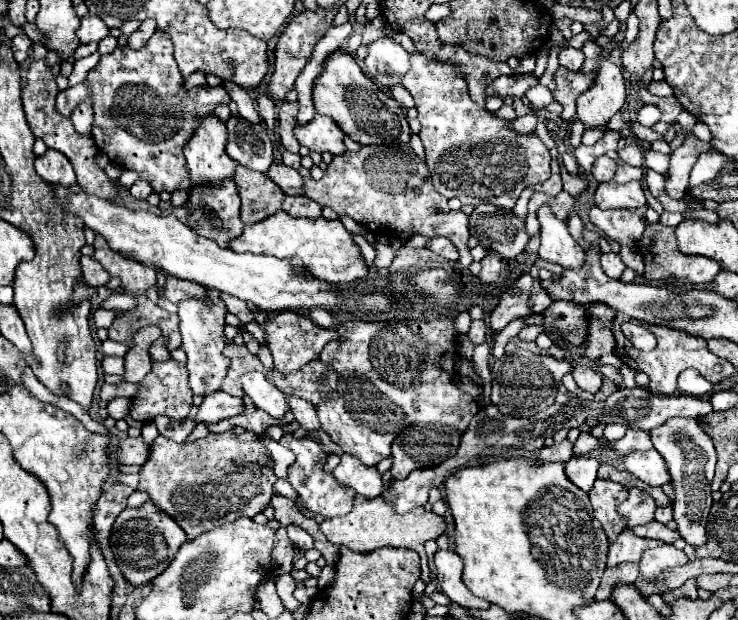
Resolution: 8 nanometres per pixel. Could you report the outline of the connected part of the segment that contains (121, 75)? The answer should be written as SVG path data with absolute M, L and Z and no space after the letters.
M156 30L156 34L146 42L144 48L140 50L130 50L126 48L116 48L112 54L106 54L100 58L98 66L88 72L86 82L70 86L62 90L56 98L56 108L64 116L72 116L76 106L84 100L92 100L92 110L94 110L94 124L92 124L92 138L102 154L110 158L112 164L120 168L134 170L140 178L148 180L156 192L174 192L174 190L188 190L190 188L190 176L186 168L186 160L182 154L184 140L192 136L192 124L196 124L196 116L204 116L208 112L214 112L216 104L220 102L230 102L230 96L226 94L224 86L216 88L194 88L190 92L182 90L182 76L178 70L178 64L174 60L174 48L168 36L164 32Z

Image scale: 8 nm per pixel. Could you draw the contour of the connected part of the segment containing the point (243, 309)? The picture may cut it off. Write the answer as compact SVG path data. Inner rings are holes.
M224 292L220 294L220 300L226 304L226 310L228 310L230 314L234 314L234 316L240 318L242 324L248 324L248 322L254 320L252 312L248 310L248 306L246 306L242 300L238 300L238 298L234 298L234 296L228 296L228 294L224 294Z

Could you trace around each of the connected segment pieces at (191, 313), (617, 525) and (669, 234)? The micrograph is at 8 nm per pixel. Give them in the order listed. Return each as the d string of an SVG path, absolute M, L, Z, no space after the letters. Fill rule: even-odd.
M210 290L210 306L198 300L186 300L178 304L178 318L180 318L180 332L182 332L182 350L188 356L186 368L190 374L190 388L194 394L208 394L208 392L216 392L220 390L220 384L226 376L230 358L226 358L222 354L224 346L226 346L226 336L224 336L224 304L220 304L218 300L220 292L212 292Z
M596 480L592 486L590 502L594 508L594 516L602 522L602 528L608 536L608 540L616 540L616 536L624 530L624 520L620 520L616 506L626 500L628 490L622 484L616 484L612 480Z
M642 218L642 222L646 228L642 238L638 240L638 250L642 252L642 262L644 262L644 272L638 276L640 282L662 286L668 280L674 284L682 282L684 286L696 286L696 284L710 284L714 276L720 272L720 264L716 264L716 260L708 260L704 256L684 256L676 248L674 228L668 228L660 222L648 222L646 218Z

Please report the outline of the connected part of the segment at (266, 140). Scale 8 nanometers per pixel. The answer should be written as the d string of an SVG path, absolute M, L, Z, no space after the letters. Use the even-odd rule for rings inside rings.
M232 116L228 122L226 154L244 168L268 172L274 162L272 140L262 124L252 124L240 116Z

